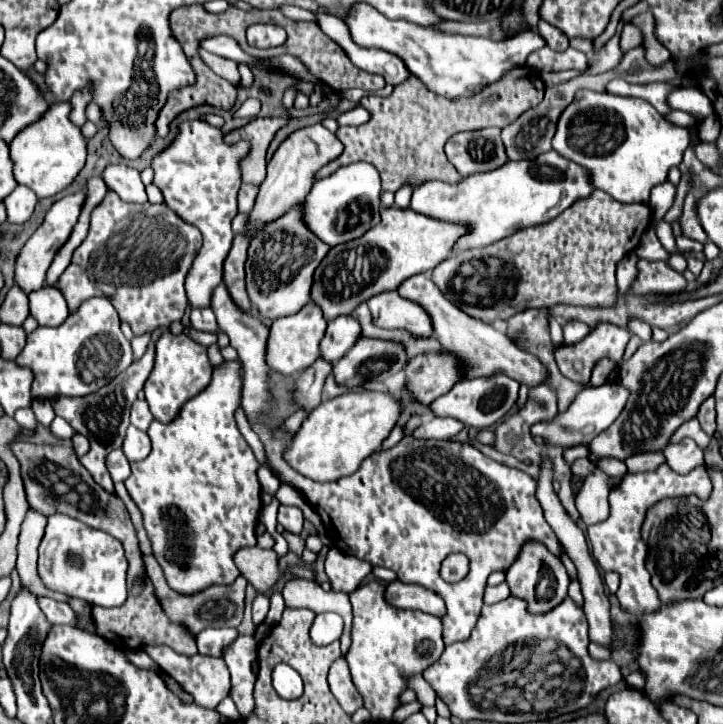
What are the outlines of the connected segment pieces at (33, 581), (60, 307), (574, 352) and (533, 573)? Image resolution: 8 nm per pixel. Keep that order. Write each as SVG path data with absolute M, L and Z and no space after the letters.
M29 508L23 524L21 524L21 534L19 534L19 558L17 558L17 572L21 576L21 584L27 584L27 588L31 588L35 594L43 594L55 600L69 600L67 594L59 594L59 592L47 592L43 588L43 584L39 584L39 576L35 576L35 560L37 560L37 548L39 542L43 538L47 526L47 516Z
M43 286L37 292L29 294L31 316L39 326L59 326L69 316L69 308L63 292L57 286Z
M599 322L581 342L571 346L557 346L553 350L555 362L563 376L577 384L587 384L591 376L591 364L595 364L595 360L601 360L603 356L621 360L629 338L631 332L627 328Z
M527 540L517 554L515 562L507 570L507 584L511 588L513 596L523 596L529 604L529 612L549 612L555 608L563 598L567 596L567 586L569 586L569 574L561 562L559 556L547 550L543 542L537 540Z

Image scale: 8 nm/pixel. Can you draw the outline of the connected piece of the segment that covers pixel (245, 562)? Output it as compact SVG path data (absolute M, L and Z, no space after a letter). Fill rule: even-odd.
M259 546L241 548L235 554L235 564L239 572L247 578L247 582L255 586L257 592L271 590L281 576L279 558L276 553L273 550L259 548Z

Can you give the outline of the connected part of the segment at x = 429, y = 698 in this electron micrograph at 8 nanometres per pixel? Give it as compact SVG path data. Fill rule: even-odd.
M415 676L415 680L411 680L411 690L417 692L417 700L423 704L423 706L435 706L435 690L431 688L431 684L423 678L423 676Z

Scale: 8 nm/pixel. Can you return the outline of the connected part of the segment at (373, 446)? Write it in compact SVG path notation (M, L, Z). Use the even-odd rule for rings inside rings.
M349 392L323 400L317 408L313 408L311 416L295 434L291 448L285 452L285 460L299 474L317 482L333 482L349 476L359 470L367 456L381 448L383 440L395 428L401 412L401 398L389 392Z

